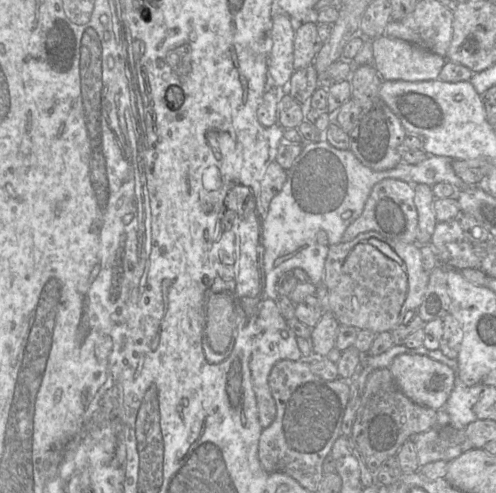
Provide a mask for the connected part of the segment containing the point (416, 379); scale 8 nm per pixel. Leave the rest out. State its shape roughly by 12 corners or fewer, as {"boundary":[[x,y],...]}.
{"boundary":[[401,354],[389,370],[414,403],[444,409],[456,373],[428,356]]}

